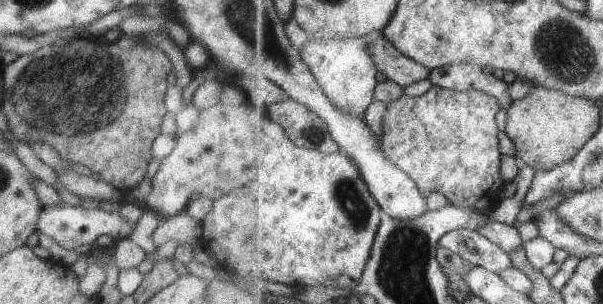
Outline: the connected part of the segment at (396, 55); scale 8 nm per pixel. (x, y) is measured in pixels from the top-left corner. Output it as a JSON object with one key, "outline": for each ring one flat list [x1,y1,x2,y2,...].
{"outline":[[384,32,370,43,369,51,376,62,377,69,388,79,405,88,431,76,429,67,402,53,402,50,396,47]]}

